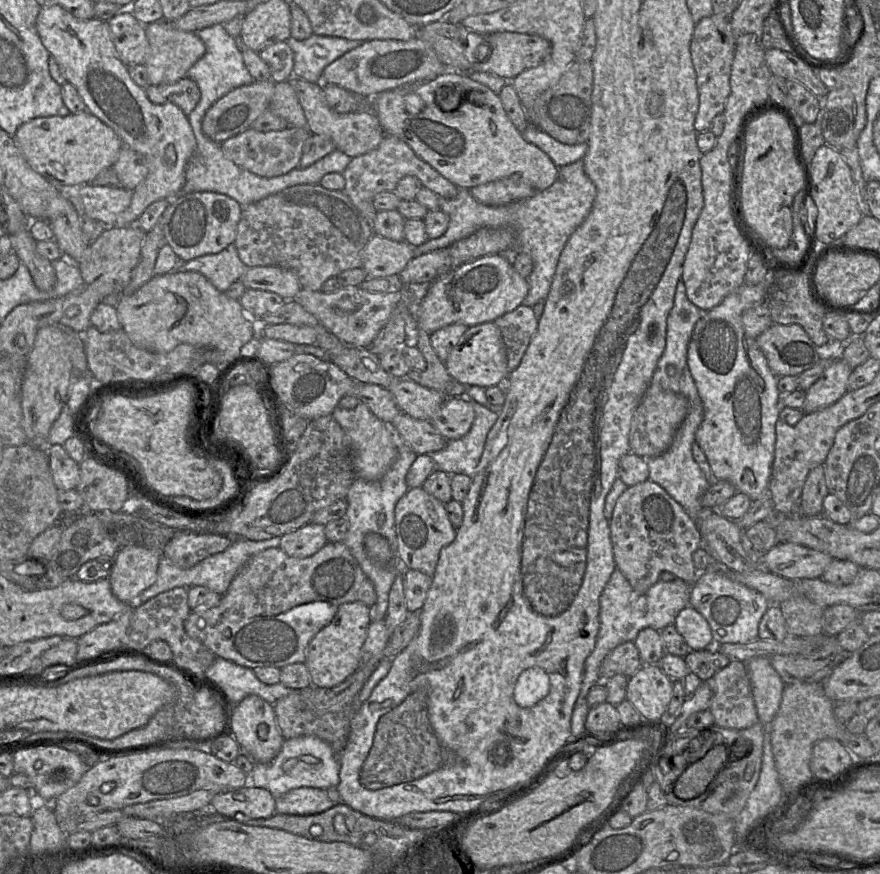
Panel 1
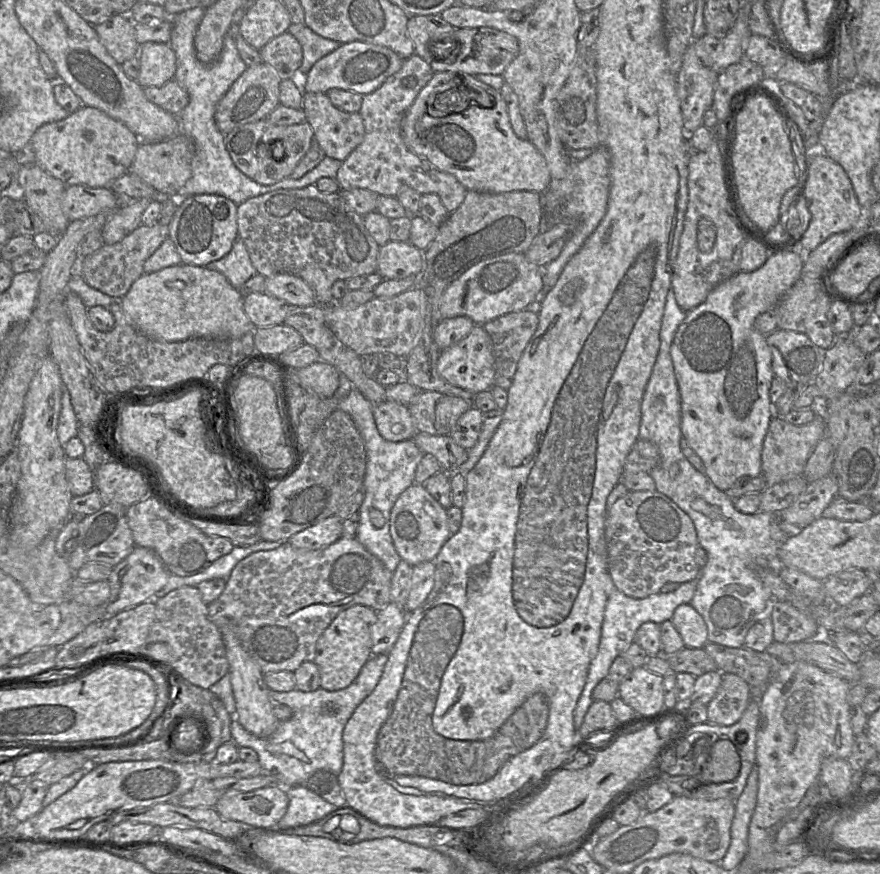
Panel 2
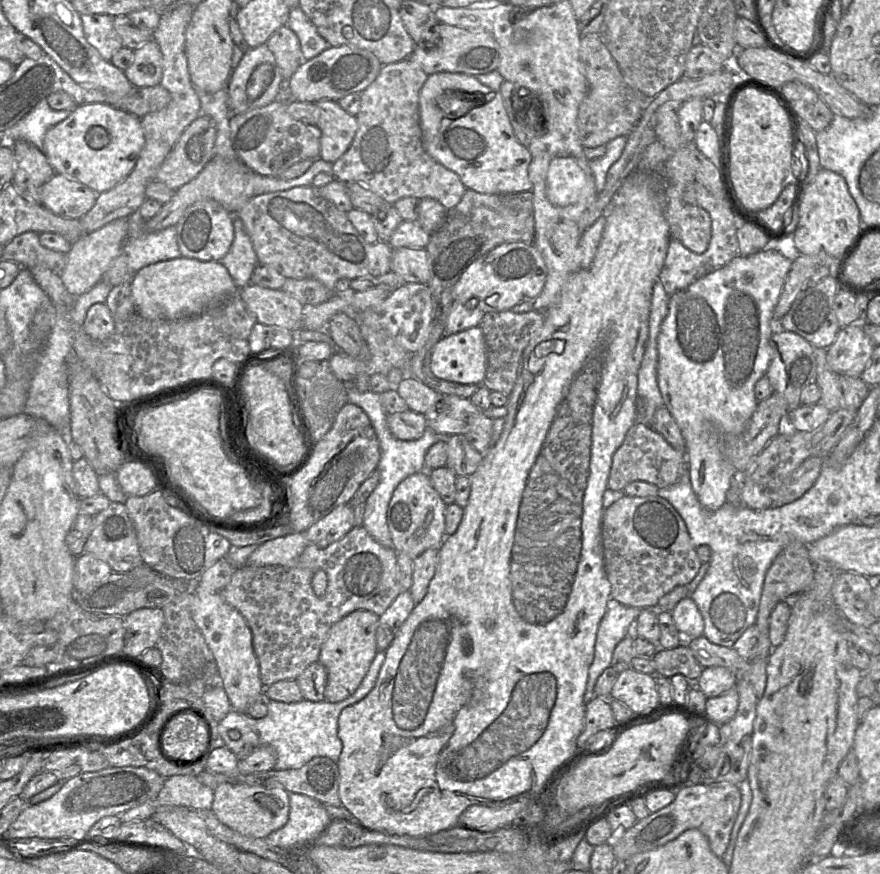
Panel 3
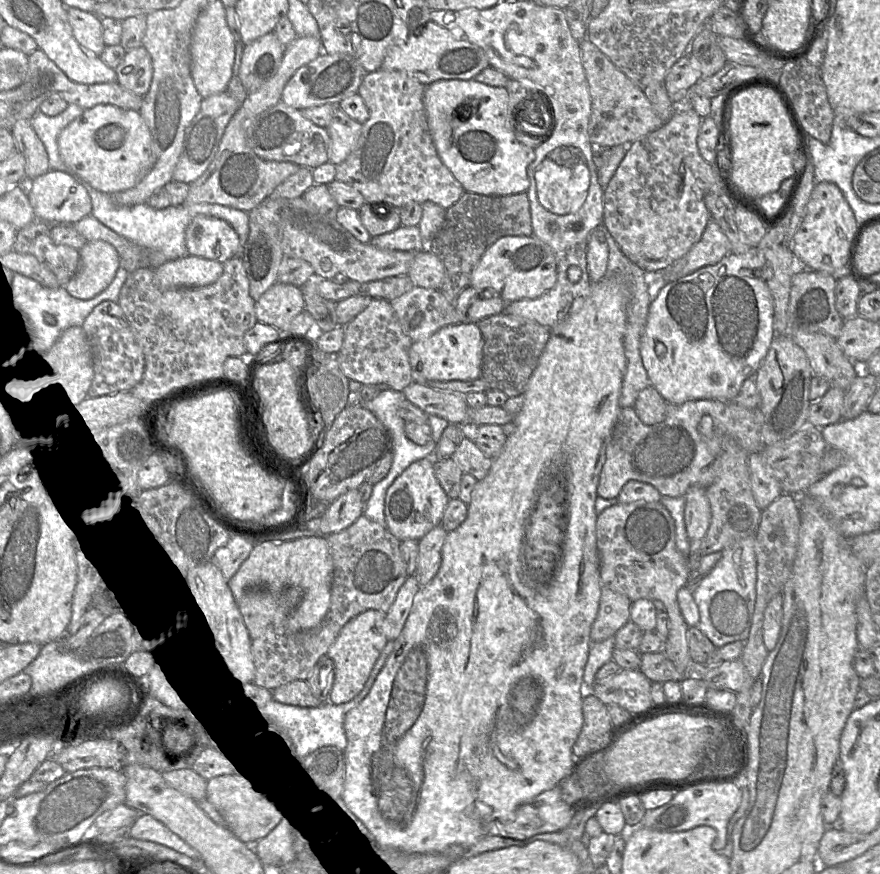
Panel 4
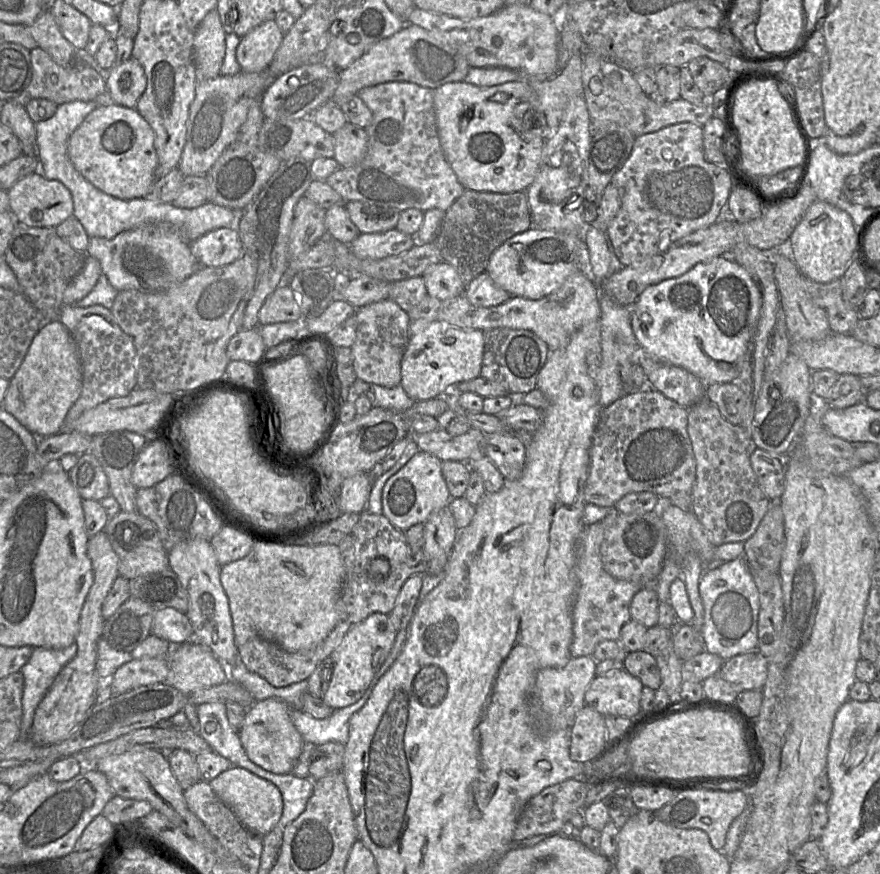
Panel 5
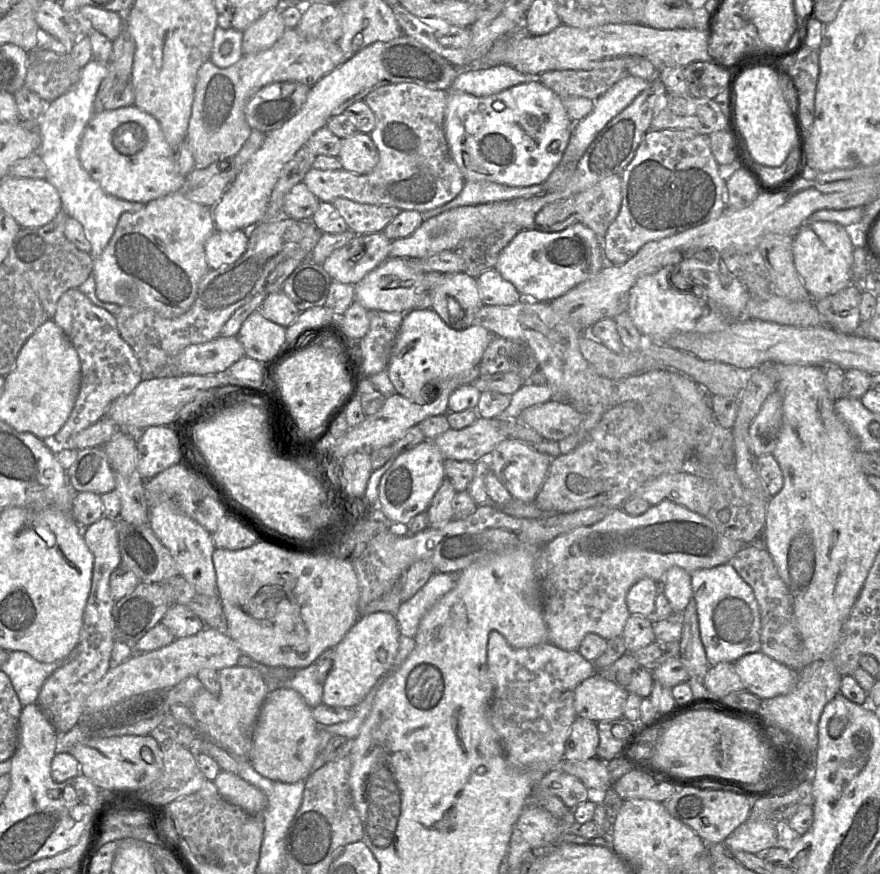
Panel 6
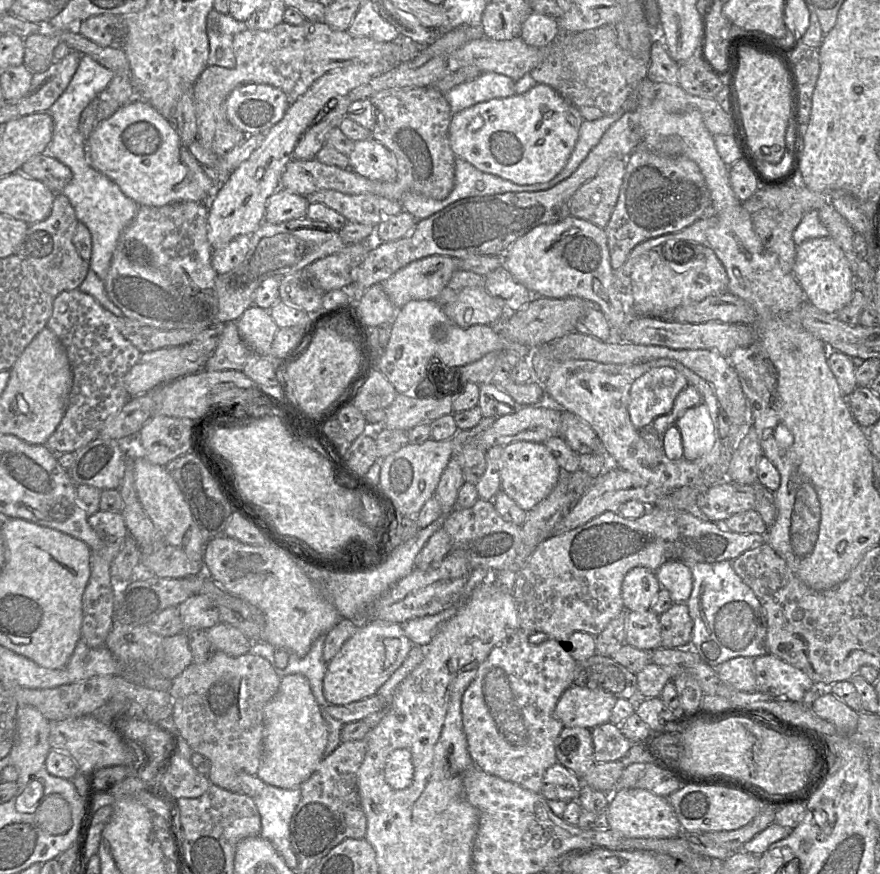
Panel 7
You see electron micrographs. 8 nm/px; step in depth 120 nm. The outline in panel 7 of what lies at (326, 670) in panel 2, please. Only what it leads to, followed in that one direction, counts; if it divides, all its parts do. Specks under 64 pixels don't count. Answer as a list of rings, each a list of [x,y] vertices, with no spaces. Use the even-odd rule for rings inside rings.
[[[371,620],[358,624],[357,630],[327,664],[323,682],[329,704],[344,705],[373,696],[402,665],[414,644],[399,623]]]

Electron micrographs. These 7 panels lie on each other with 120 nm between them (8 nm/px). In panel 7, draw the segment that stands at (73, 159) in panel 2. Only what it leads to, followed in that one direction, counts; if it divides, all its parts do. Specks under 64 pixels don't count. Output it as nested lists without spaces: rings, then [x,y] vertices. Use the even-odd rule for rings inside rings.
[[[137,96],[121,106],[111,117],[96,125],[87,139],[87,154],[91,166],[108,177],[139,207],[162,207],[183,201],[208,204],[215,196],[217,185],[210,171],[205,169],[182,144],[173,124]]]

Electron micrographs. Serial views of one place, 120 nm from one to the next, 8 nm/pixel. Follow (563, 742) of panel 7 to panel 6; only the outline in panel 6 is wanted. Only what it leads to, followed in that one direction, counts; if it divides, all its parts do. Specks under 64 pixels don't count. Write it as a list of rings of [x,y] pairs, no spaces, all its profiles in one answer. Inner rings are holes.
[[[582,717],[574,721],[565,742],[564,759],[586,761],[597,755],[599,734],[597,723]]]

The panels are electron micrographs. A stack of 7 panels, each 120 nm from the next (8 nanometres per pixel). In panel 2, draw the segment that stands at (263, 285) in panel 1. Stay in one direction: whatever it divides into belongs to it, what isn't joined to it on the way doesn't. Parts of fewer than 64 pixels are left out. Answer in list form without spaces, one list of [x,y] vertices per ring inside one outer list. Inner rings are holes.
[[[289,273],[266,277],[265,292],[289,305],[310,306],[316,303],[312,288],[302,278]]]

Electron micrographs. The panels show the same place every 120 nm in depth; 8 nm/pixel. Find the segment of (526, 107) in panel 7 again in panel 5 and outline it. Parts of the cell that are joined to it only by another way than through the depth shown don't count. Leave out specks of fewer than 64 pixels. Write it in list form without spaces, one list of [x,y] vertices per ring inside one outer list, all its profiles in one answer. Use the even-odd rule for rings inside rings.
[[[523,80],[511,81],[500,85],[491,87],[479,87],[463,81],[446,83],[433,90],[434,107],[436,114],[436,123],[438,129],[438,135],[440,144],[444,156],[456,174],[459,182],[464,186],[466,190],[493,192],[493,193],[513,193],[526,191],[527,188],[535,181],[536,176],[542,163],[542,150],[545,145],[544,138],[541,138],[534,134],[523,133],[515,125],[515,108],[522,102],[528,102],[533,94],[532,88]]]

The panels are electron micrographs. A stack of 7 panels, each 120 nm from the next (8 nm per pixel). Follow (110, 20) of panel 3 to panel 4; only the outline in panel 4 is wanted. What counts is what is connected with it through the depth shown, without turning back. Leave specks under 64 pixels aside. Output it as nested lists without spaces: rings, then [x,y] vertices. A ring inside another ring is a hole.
[[[72,7],[67,8],[67,16],[78,43],[100,56],[106,47],[103,40],[101,18],[95,13]]]

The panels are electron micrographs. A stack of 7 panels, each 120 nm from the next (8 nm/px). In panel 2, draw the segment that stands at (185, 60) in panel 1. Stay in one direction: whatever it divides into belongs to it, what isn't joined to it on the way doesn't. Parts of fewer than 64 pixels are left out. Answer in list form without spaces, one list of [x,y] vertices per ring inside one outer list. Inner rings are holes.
[[[146,42],[140,46],[140,72],[137,82],[142,87],[159,87],[174,80],[176,54],[169,43]]]

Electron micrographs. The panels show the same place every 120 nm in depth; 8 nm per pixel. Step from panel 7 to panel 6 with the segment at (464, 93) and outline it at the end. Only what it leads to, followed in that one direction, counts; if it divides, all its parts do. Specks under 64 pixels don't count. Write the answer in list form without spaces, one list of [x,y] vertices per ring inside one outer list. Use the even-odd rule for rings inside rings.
[[[506,64],[482,69],[463,69],[455,77],[450,90],[476,97],[497,94],[512,86],[529,82],[533,76],[523,74]]]

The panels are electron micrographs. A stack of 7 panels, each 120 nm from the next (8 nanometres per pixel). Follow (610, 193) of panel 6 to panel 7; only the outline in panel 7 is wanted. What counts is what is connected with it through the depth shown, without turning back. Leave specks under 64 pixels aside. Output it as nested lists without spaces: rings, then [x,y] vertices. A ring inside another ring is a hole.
[[[626,158],[608,159],[597,175],[571,198],[570,214],[605,229],[619,199],[626,163]]]

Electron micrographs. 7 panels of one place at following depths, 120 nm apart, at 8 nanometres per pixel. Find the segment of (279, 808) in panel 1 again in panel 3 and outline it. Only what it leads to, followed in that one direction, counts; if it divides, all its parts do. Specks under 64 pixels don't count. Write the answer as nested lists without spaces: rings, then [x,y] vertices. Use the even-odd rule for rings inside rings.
[[[288,792],[288,796],[288,821],[265,841],[286,850],[305,850],[326,829],[331,817],[325,805],[312,797],[295,792]]]

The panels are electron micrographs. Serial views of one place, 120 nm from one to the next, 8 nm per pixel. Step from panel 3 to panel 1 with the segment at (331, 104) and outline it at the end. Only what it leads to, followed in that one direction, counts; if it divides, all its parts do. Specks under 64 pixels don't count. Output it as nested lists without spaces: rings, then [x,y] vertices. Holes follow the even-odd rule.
[[[292,77],[291,81],[304,110],[307,119],[307,128],[311,134],[318,134],[331,139],[336,150],[354,158],[376,149],[384,137],[384,131],[375,112],[338,113],[333,111],[326,100],[322,84],[311,83],[306,80]]]

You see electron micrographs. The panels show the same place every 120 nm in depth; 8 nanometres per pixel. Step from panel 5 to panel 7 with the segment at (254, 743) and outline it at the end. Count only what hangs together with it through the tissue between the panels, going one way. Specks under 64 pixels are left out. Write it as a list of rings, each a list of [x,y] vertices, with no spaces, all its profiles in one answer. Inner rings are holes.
[[[302,674],[284,676],[274,697],[263,709],[263,751],[256,776],[264,783],[283,789],[300,787],[307,781],[324,759],[328,741],[328,727],[322,707],[312,693],[309,681]]]

